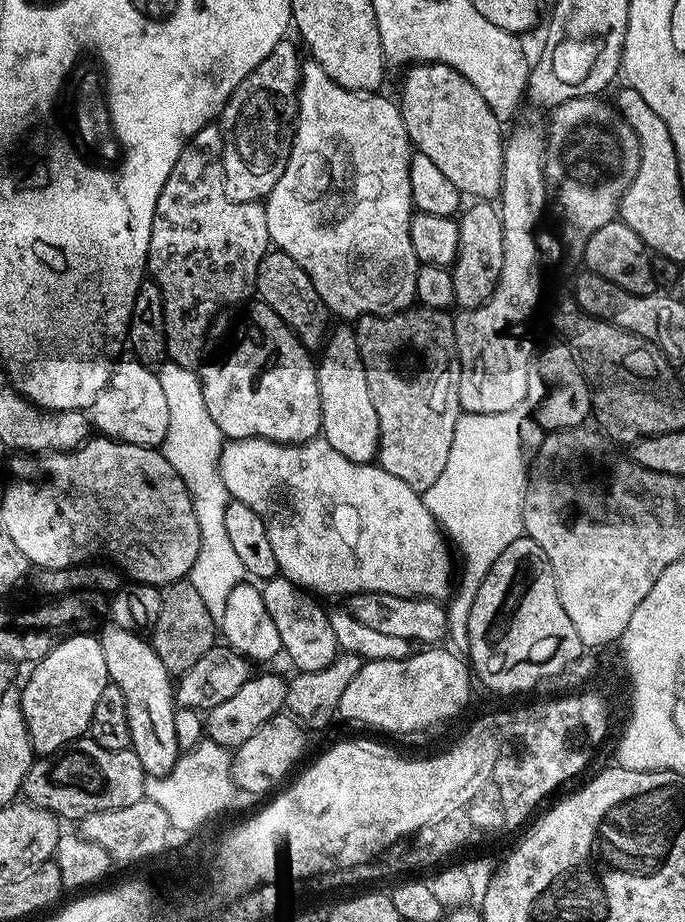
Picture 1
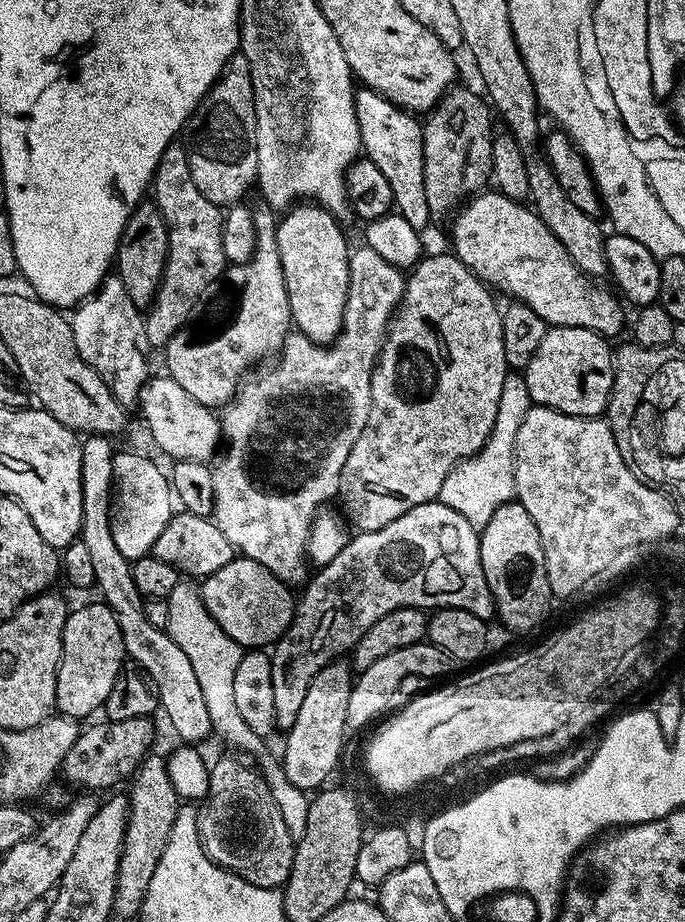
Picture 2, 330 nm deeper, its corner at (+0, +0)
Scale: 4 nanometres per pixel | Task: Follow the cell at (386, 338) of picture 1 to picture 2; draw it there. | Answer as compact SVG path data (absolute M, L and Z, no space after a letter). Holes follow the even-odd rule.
M440 252L437 256L425 255L420 263L411 269L404 286L404 296L400 299L391 320L388 321L388 331L384 334L380 354L376 357L370 382L372 409L368 412L362 434L358 434L358 442L354 442L350 455L346 457L346 466L342 466L338 493L338 500L344 503L343 515L357 533L380 530L388 523L394 522L396 518L402 517L402 514L406 514L412 507L437 499L442 490L442 482L446 482L450 470L454 470L464 457L473 456L478 450L482 450L498 418L498 398L502 398L502 386L510 374L506 350L503 349L502 312L499 307L496 309L496 304L492 301L493 293L489 285L477 278L455 254L445 252Z

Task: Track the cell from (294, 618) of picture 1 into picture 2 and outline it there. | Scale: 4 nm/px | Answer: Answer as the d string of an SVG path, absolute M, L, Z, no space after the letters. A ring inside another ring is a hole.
M234 558L226 562L222 570L214 570L214 574L203 577L199 589L214 622L244 650L264 650L283 640L284 631L296 612L293 589L270 574L266 566L253 560Z

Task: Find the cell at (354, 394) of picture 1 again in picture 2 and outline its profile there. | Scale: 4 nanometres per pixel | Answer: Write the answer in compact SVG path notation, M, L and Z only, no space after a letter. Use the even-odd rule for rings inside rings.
M300 202L295 206L287 209L279 217L276 226L276 237L278 238L278 254L282 258L282 274L286 278L286 290L288 291L288 297L290 298L290 314L292 315L292 322L295 331L299 335L310 338L315 344L329 345L336 339L337 334L342 330L342 322L344 321L344 311L346 310L346 294L348 293L348 261L350 255L350 245L348 246L348 240L344 237L344 232L340 229L341 221L337 217L333 216L331 212L320 207L315 202Z

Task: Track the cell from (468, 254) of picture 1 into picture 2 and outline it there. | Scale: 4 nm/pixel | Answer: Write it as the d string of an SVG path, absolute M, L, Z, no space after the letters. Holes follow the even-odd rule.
M460 87L449 88L422 120L426 206L430 206L432 220L436 222L451 217L465 201L485 191L492 179L493 109L480 92Z

